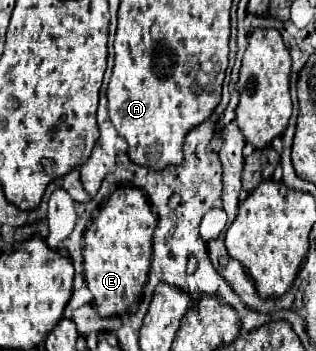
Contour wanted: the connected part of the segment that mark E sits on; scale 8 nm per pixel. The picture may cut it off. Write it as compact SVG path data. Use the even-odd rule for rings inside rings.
M116 188L108 204L98 210L84 240L84 276L94 296L92 304L100 316L122 316L134 302L142 298L142 288L148 280L152 236L156 228L156 216L138 188Z

